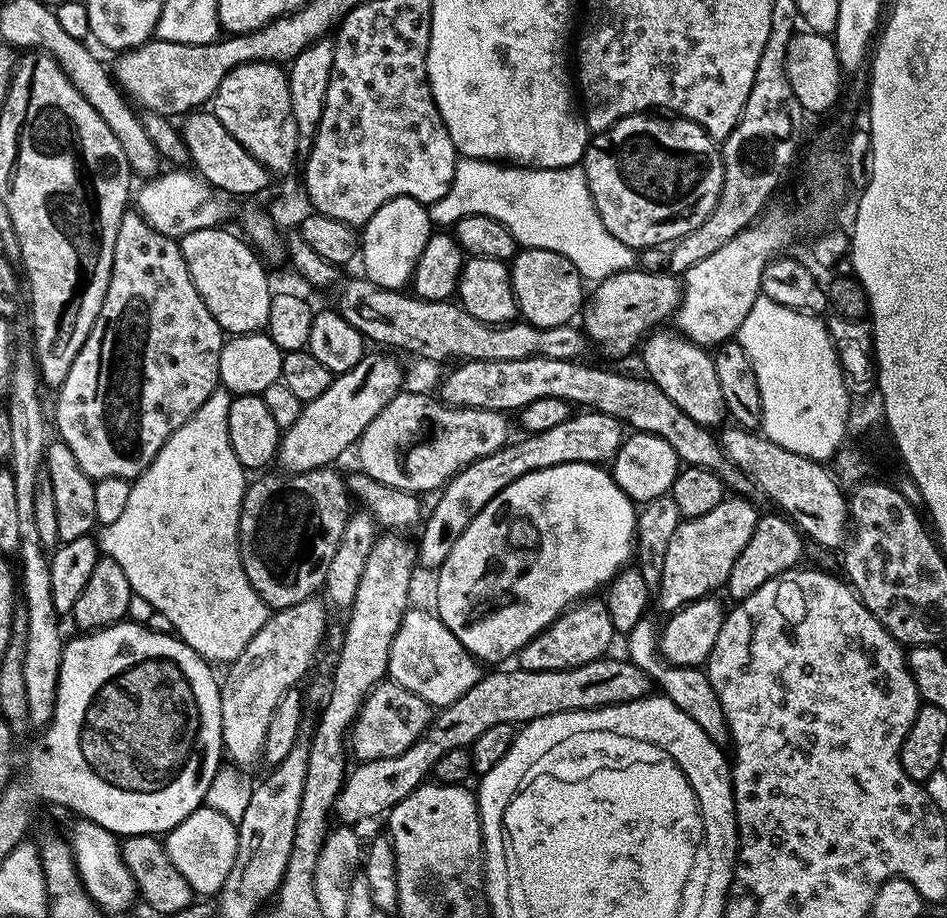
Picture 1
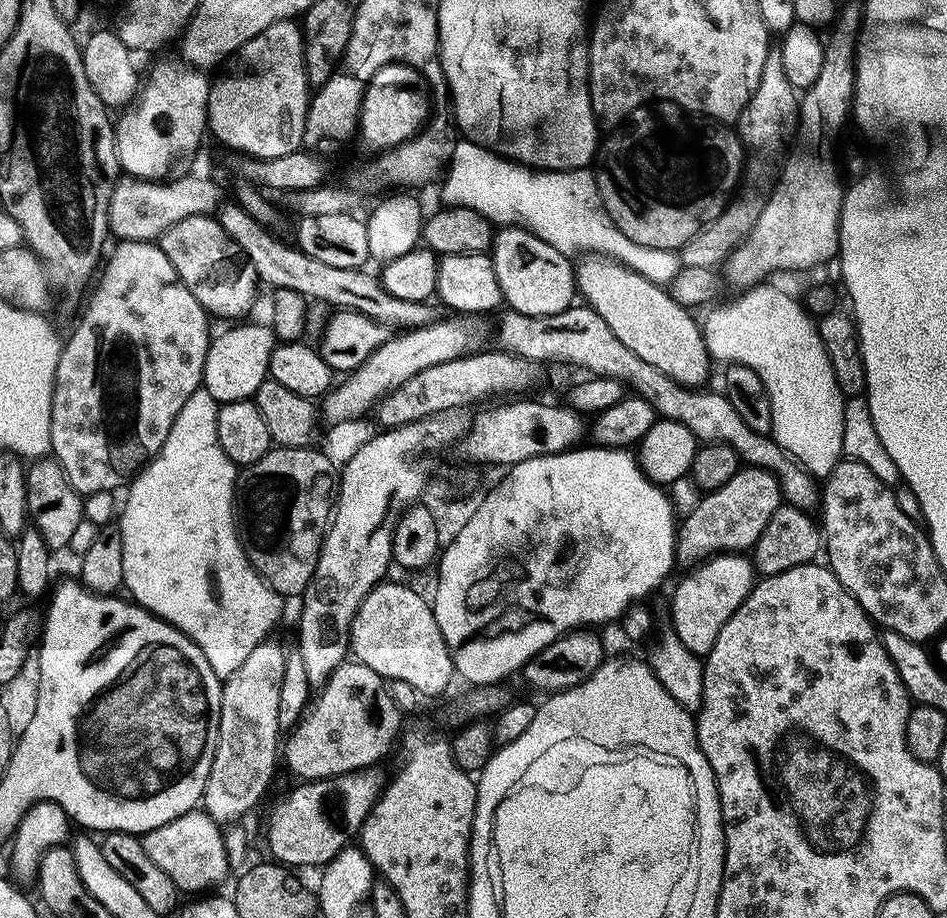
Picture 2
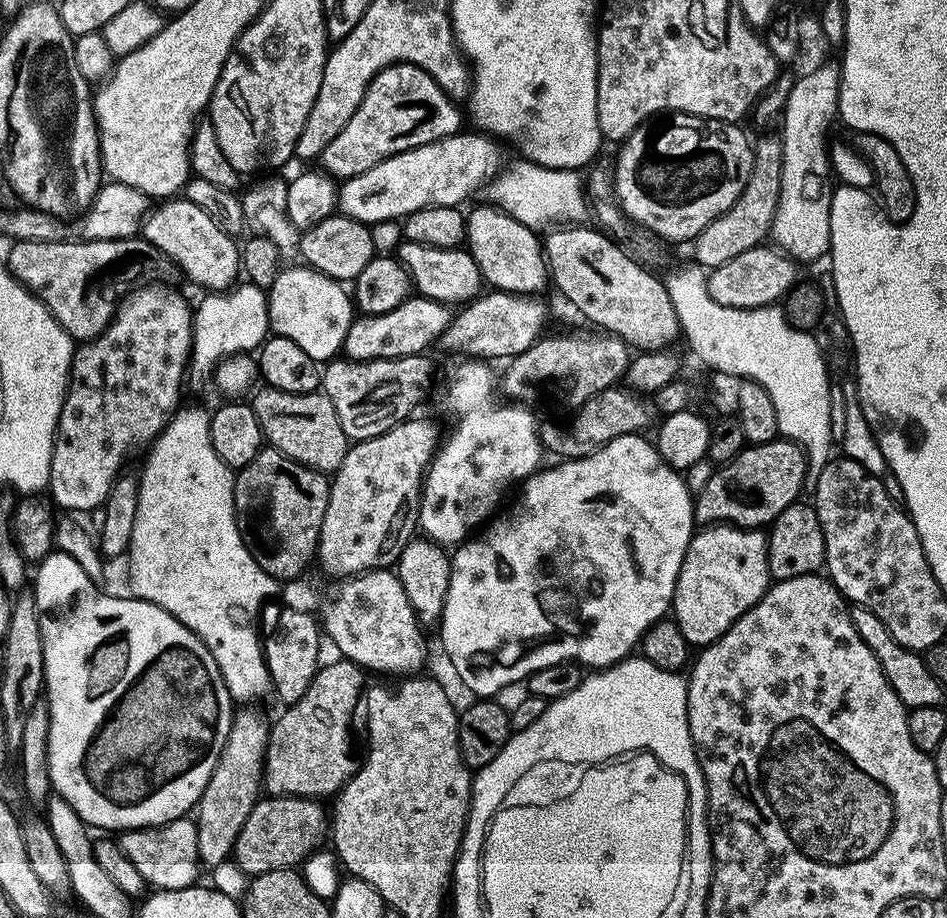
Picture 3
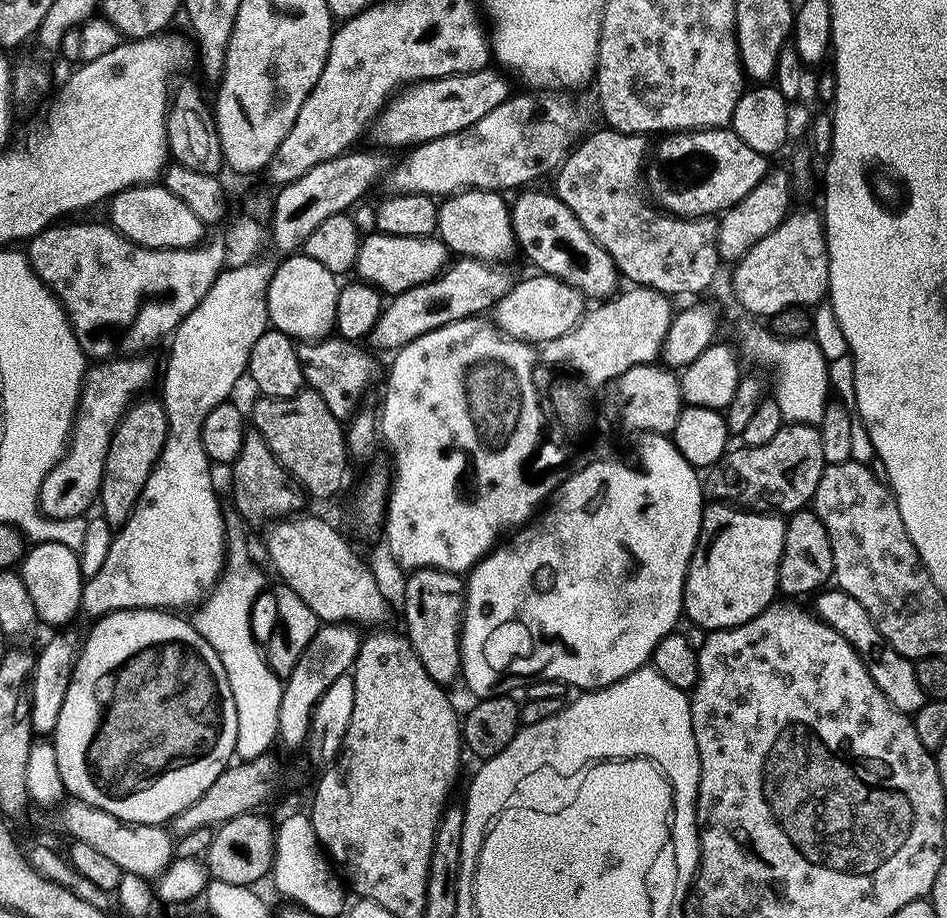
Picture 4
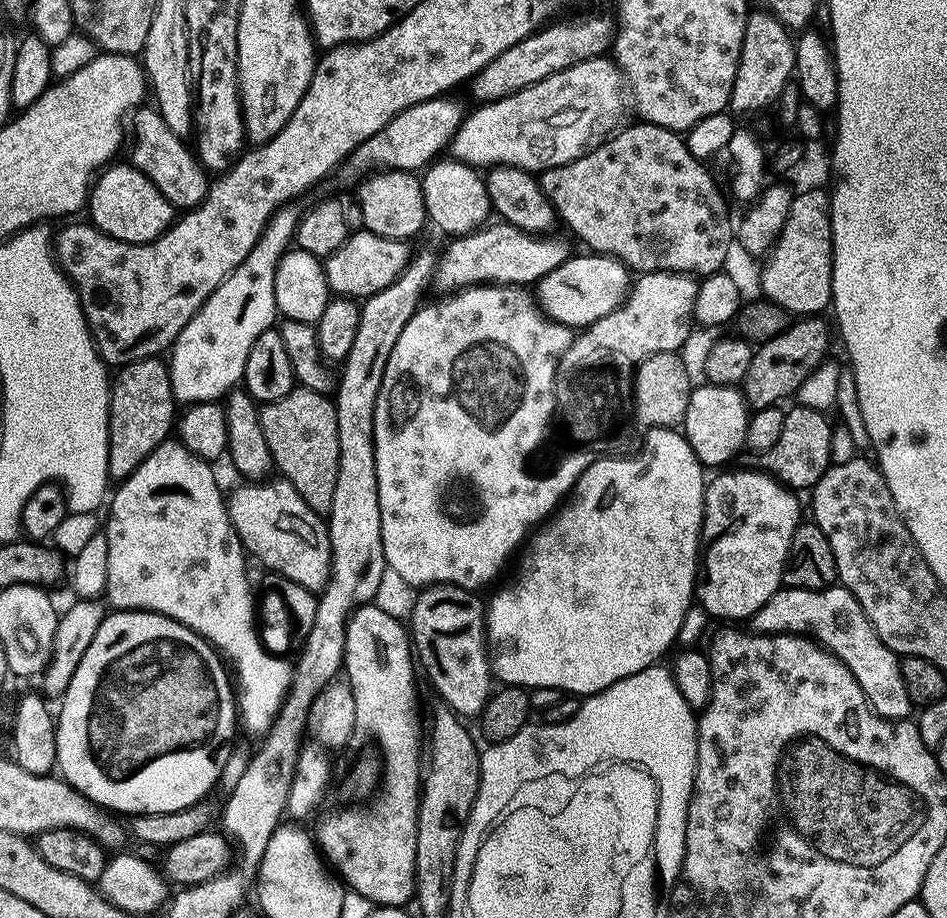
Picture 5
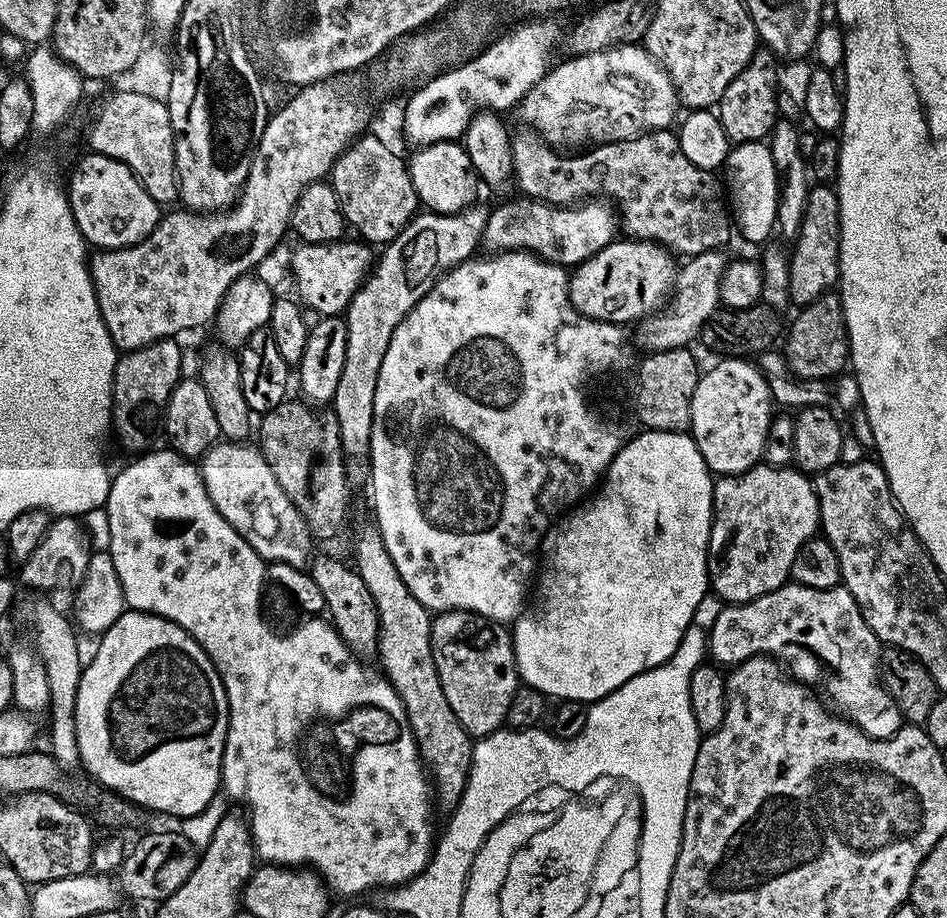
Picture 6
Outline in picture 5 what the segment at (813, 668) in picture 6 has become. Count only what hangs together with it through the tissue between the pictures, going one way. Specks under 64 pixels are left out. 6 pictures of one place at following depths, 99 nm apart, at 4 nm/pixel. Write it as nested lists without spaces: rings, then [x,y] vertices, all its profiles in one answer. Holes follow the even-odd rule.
[[[781,586],[770,602],[752,615],[750,628],[757,634],[807,636],[815,640],[820,647],[838,657],[850,674],[854,674],[876,715],[884,720],[906,720],[913,715],[914,705],[910,694],[906,694],[906,682],[902,682],[901,657],[878,638],[874,626],[848,588],[833,586],[806,590]]]

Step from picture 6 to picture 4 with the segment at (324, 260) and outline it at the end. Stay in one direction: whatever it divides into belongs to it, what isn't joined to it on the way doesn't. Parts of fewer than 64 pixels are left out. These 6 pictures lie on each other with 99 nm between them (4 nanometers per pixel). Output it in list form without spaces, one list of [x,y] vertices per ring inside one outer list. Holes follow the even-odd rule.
[[[373,231],[371,235],[361,239],[354,272],[360,275],[357,277],[363,283],[373,284],[380,289],[385,297],[397,296],[414,286],[422,286],[426,281],[436,279],[450,263],[450,253],[439,235],[402,238],[378,231]]]

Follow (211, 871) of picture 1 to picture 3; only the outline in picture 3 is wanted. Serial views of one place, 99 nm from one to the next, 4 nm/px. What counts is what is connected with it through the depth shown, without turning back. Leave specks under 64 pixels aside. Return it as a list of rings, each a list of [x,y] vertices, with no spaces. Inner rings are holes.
[[[181,818],[171,820],[169,824],[119,833],[120,849],[127,854],[130,862],[134,862],[134,870],[142,874],[145,885],[156,890],[178,891],[197,883],[196,875],[202,872],[198,854],[198,828],[190,821],[191,819]]]

